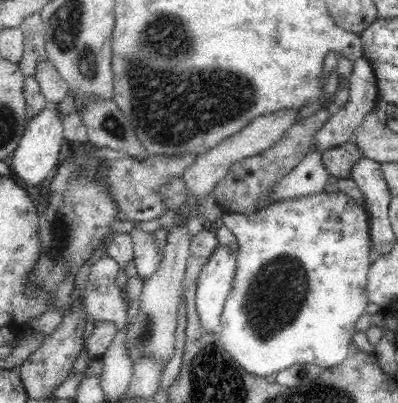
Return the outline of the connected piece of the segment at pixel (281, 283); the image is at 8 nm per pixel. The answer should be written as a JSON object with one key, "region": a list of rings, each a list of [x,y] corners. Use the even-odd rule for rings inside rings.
{"region":[[[328,188],[321,193],[299,197],[297,199],[283,199],[281,201],[269,204],[259,211],[253,213],[239,214],[235,211],[223,211],[223,223],[235,235],[238,243],[236,253],[236,270],[233,283],[227,294],[223,310],[220,316],[220,330],[218,332],[222,348],[225,349],[239,363],[239,366],[256,377],[265,379],[267,375],[277,375],[297,363],[307,363],[308,365],[317,365],[321,369],[337,366],[342,363],[350,353],[349,345],[355,336],[355,325],[359,317],[366,311],[367,297],[367,279],[370,265],[372,264],[370,248],[370,223],[366,209],[358,204],[354,199],[336,189]]]}

